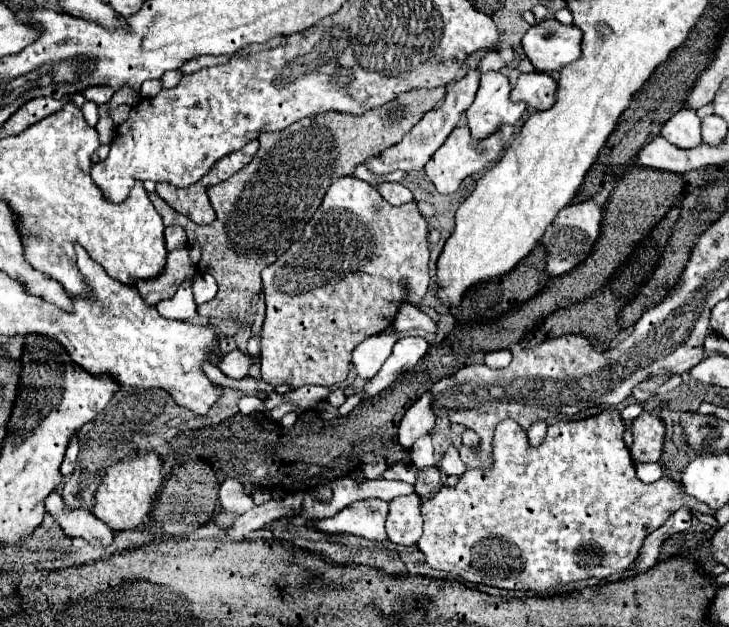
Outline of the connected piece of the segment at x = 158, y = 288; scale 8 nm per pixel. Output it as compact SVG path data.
M181 248L181 250L173 250L167 256L167 264L165 270L161 270L161 274L149 282L137 282L137 290L141 294L141 298L149 304L157 304L161 300L171 298L179 284L195 274L195 266L199 262L201 254L195 248Z

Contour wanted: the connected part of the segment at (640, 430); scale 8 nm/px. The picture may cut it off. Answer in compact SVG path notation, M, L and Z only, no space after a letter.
M643 412L633 420L633 456L637 462L659 462L661 448L665 444L665 422L651 414Z

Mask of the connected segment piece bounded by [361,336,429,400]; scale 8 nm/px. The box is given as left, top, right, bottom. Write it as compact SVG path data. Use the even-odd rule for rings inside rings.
M407 336L399 338L393 346L393 354L383 364L383 368L377 372L375 378L371 378L363 388L363 400L371 400L377 394L381 394L401 372L413 368L429 350L429 342L421 336Z

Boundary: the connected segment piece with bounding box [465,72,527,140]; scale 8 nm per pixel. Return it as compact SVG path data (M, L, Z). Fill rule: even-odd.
M485 72L481 76L475 102L465 112L473 138L487 138L503 124L519 122L527 106L523 102L511 102L509 92L511 84L505 74Z

